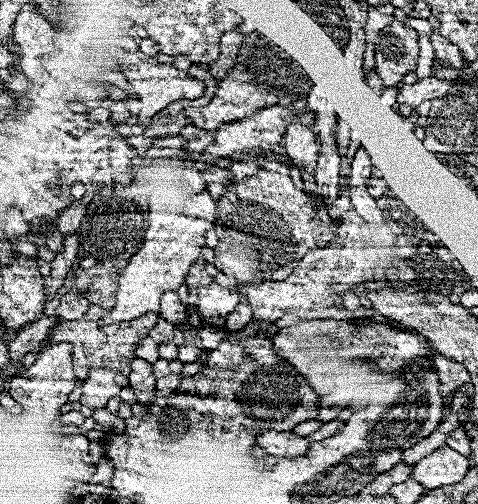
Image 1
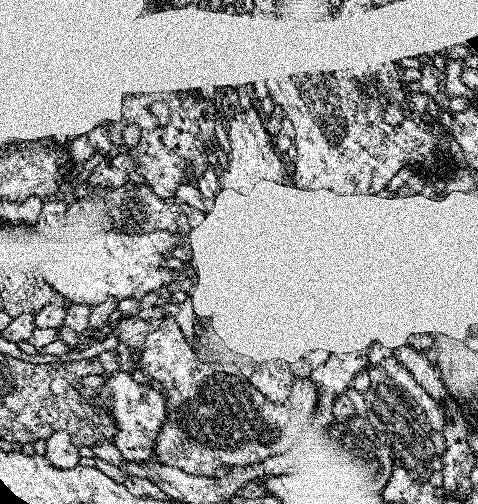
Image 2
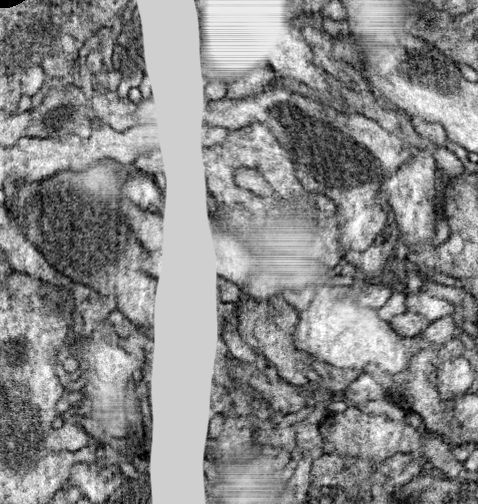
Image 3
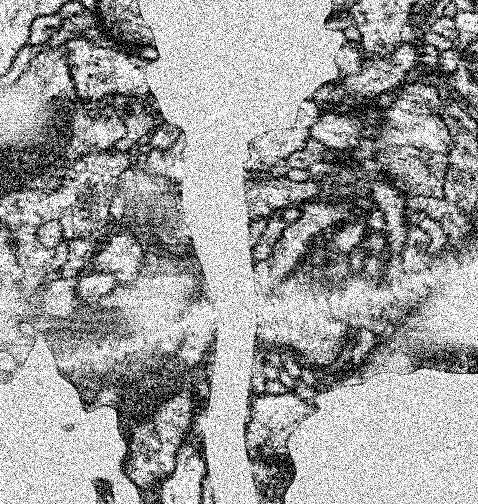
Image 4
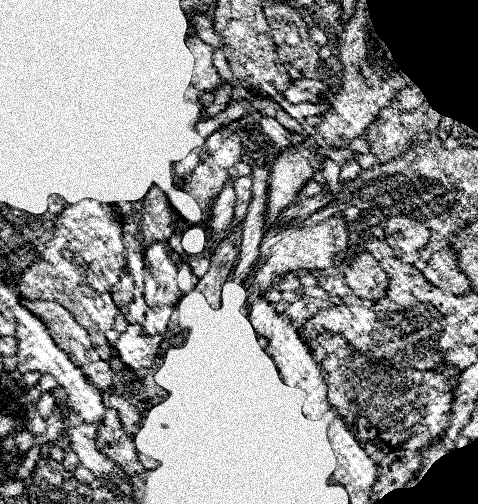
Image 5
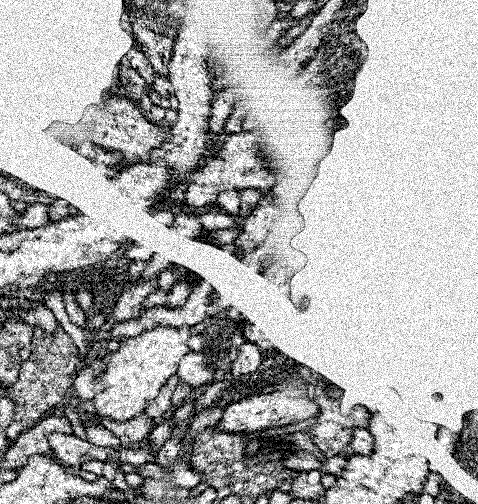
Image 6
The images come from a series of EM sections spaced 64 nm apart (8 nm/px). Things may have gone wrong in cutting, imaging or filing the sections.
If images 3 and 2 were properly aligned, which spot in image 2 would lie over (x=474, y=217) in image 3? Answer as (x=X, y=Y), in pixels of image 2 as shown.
(x=55, y=413)

